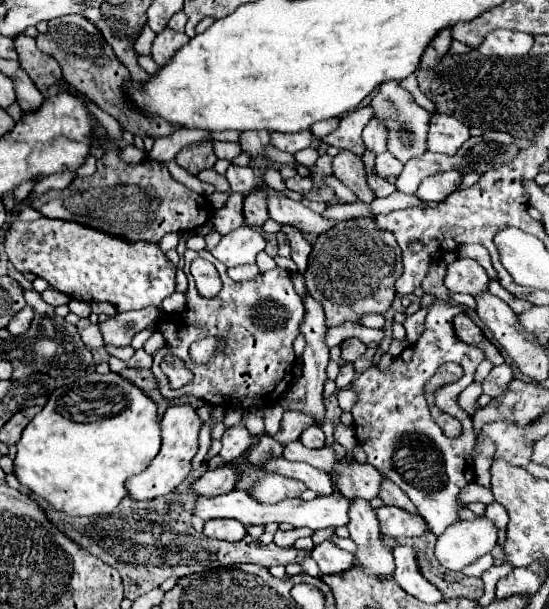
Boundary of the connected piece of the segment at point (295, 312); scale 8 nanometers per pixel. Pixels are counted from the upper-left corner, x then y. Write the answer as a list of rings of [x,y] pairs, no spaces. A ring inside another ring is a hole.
[[[186,249],[183,268],[189,282],[185,292],[187,302],[179,314],[163,314],[155,324],[155,330],[163,334],[165,346],[153,354],[153,374],[159,382],[161,396],[173,400],[183,394],[195,394],[197,398],[207,400],[209,404],[221,404],[231,408],[267,408],[271,402],[277,402],[285,394],[293,376],[291,368],[295,362],[293,340],[299,334],[299,324],[303,320],[305,308],[301,296],[295,292],[291,274],[283,268],[273,268],[259,274],[247,282],[233,282],[227,276],[227,268],[209,251]],[[196,257],[212,261],[217,268],[223,288],[215,298],[201,298],[193,284],[190,274],[191,262]],[[217,336],[223,338],[223,348],[219,346],[217,354],[211,356],[203,366],[197,366],[189,356],[189,346],[201,338]],[[167,356],[179,356],[187,368],[193,372],[193,380],[179,390],[169,386],[169,380],[163,376],[159,364]]]

